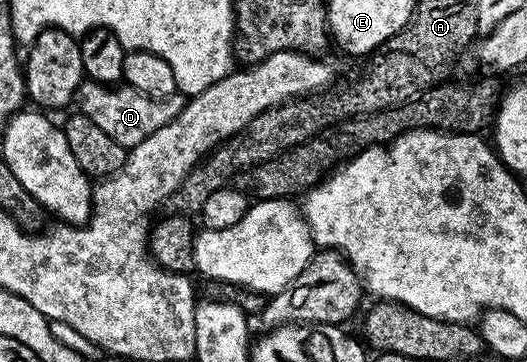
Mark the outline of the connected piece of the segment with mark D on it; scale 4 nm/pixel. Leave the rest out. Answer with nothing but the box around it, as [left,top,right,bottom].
[77,82,187,150]

